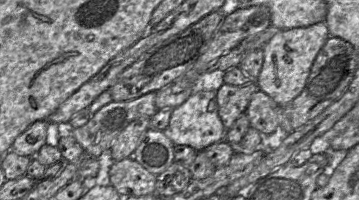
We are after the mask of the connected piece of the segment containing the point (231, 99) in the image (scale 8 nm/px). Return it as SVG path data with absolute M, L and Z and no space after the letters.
M251 81L242 86L223 84L216 91L218 114L226 130L245 112L252 95L258 90L256 82Z

